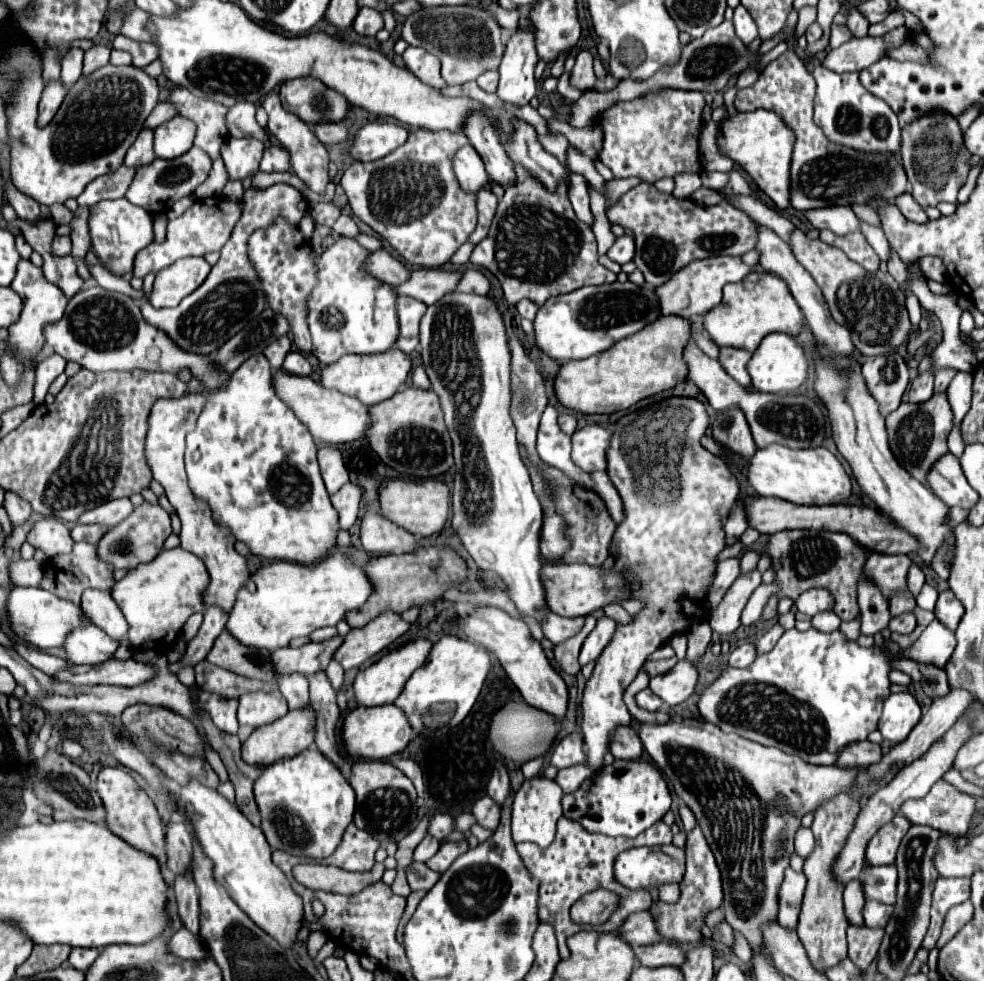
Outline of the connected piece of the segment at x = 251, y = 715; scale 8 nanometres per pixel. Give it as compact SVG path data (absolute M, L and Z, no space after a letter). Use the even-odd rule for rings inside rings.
M254 691L254 693L244 693L240 697L240 707L238 707L240 725L250 725L256 729L276 721L286 713L288 713L288 705L278 691L272 693Z

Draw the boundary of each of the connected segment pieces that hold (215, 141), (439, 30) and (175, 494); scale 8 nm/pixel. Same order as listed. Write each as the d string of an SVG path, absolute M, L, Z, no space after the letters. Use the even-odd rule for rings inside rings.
M172 85L166 101L176 107L178 115L196 123L198 129L194 145L206 151L210 159L218 159L220 145L228 137L228 129L224 123L224 113L228 109L216 101L196 97L192 91L184 89L184 85Z
M474 5L420 9L404 19L402 39L408 45L422 45L428 53L438 55L438 59L442 61L441 75L446 85L460 85L476 79L488 69L496 69L504 53L502 29L498 27L490 11L484 11Z
M184 395L180 399L156 401L156 405L152 407L150 419L148 419L150 429L148 429L148 437L146 437L146 459L152 469L154 479L164 487L168 501L172 503L172 507L176 509L180 521L182 521L180 547L198 555L208 569L210 583L202 593L204 605L218 607L224 613L230 613L238 591L244 587L252 589L250 569L246 565L246 559L240 553L236 553L236 549L234 549L236 539L232 537L232 533L228 533L228 529L222 529L220 525L216 525L212 519L212 513L208 513L208 505L204 501L198 501L192 495L192 491L188 487L186 469L184 469L184 447L186 447L184 437L192 429L198 413L202 411L204 399L206 399L204 395Z

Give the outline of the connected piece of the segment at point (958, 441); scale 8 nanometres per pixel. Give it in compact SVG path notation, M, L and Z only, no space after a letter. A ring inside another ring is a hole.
M958 425L958 427L954 427L950 432L947 439L947 445L948 445L949 452L951 452L958 458L961 457L965 449L965 445L961 437L960 425Z

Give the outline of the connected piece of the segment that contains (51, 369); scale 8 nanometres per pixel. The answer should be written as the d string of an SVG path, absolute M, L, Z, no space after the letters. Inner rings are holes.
M56 353L40 361L40 365L36 369L36 381L34 381L34 403L36 405L44 403L44 397L48 393L48 387L64 371L64 367L66 367L64 357L60 357Z

